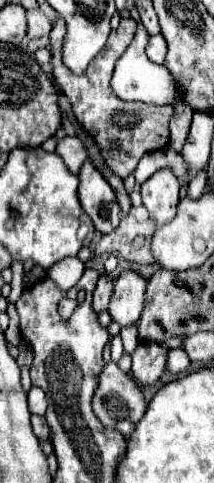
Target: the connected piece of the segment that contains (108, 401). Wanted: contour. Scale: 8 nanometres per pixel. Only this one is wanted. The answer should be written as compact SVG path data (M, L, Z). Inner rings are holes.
M115 362L105 364L93 394L93 412L99 422L129 438L145 408L147 402L141 388L125 372L121 372Z

